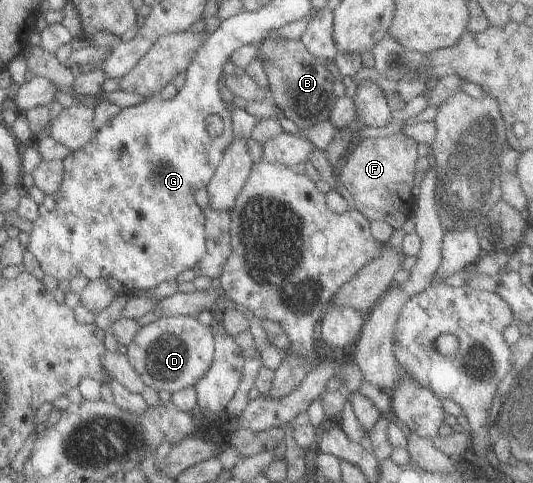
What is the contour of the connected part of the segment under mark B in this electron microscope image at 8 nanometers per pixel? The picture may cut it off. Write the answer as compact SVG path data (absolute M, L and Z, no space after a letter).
M263 39L255 58L261 62L265 71L268 98L273 100L273 104L281 110L285 118L293 121L300 129L311 128L328 118L336 99L332 93L334 77L323 62L307 52L299 39Z

